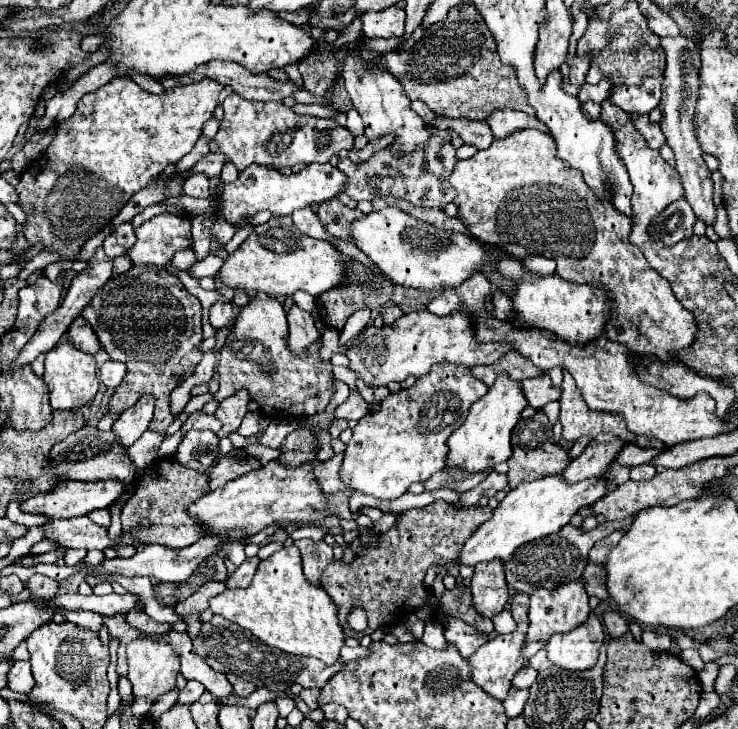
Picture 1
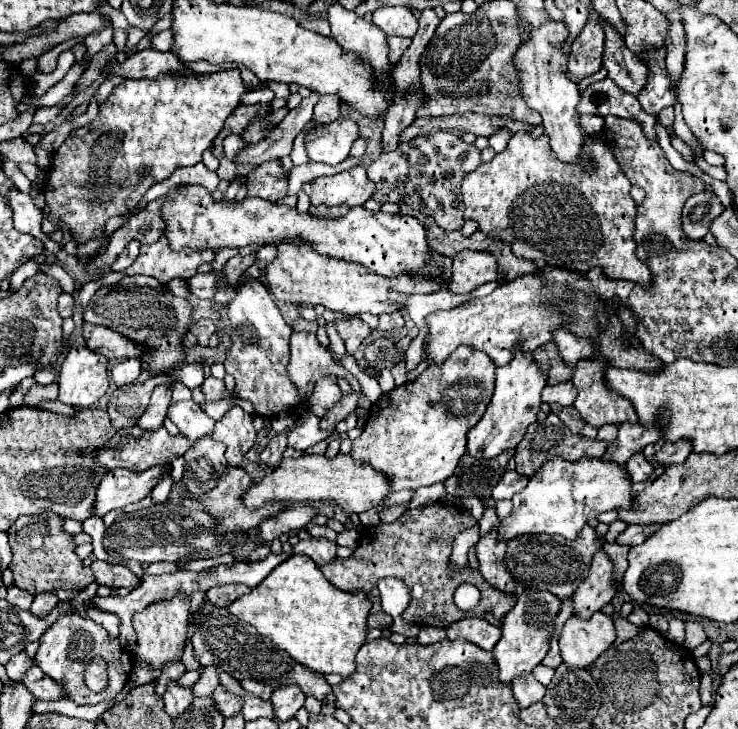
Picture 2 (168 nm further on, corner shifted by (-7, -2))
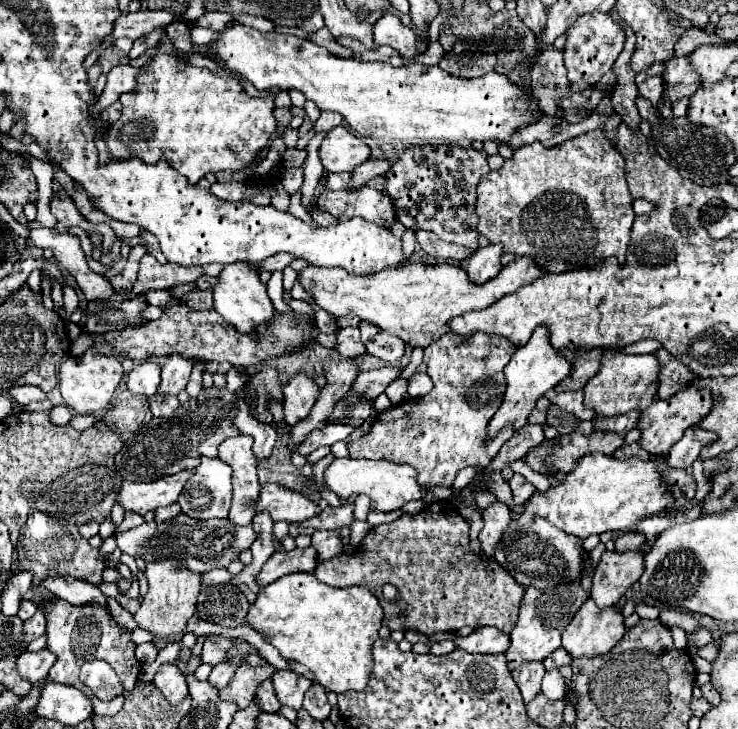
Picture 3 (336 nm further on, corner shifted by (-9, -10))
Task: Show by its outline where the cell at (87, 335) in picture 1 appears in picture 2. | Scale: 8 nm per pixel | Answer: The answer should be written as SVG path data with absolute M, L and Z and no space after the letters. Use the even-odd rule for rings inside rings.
M84 323L82 337L90 351L98 351L100 355L108 359L140 357L144 353L142 347L136 347L136 343L128 343L128 339L124 339L122 335L116 335L112 329L102 327L102 325Z

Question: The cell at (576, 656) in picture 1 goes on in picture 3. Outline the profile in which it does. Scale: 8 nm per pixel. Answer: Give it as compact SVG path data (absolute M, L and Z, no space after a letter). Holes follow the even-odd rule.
M588 599L562 633L562 647L572 657L596 657L608 653L624 633L624 615L616 605L600 609Z

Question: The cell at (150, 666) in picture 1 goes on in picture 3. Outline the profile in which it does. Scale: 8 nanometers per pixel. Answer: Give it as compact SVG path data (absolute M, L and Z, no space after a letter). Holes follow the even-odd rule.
M162 559L162 561L146 563L144 575L148 579L148 593L144 595L144 601L136 611L134 619L142 629L154 633L156 637L154 643L158 645L158 649L162 649L166 647L164 639L172 635L182 635L182 629L186 627L188 619L194 615L196 597L200 593L200 573L180 569L178 565L174 565L172 559Z

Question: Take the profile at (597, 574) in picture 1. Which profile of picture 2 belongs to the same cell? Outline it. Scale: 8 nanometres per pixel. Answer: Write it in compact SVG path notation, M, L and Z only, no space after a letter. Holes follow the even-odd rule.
M604 543L602 549L606 551L606 555L612 561L612 567L614 567L614 585L620 587L620 581L622 581L624 571L626 571L626 555L628 555L630 547L622 547L622 545L616 545L616 543Z

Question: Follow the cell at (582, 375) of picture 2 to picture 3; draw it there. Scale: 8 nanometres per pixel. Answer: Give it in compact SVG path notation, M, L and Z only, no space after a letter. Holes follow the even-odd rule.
M608 349L602 359L602 371L590 379L584 387L584 403L598 415L620 415L634 407L640 407L646 395L656 395L660 363L654 353L650 355L626 355L620 349Z

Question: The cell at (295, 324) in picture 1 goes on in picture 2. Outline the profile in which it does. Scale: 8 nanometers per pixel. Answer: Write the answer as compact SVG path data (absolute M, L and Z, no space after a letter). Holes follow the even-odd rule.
M306 331L292 333L290 355L292 357L288 363L288 373L290 373L292 383L296 383L302 399L310 397L312 387L320 375L334 373L334 375L346 377L350 381L352 389L359 395L358 407L368 410L372 407L371 401L362 394L358 379L354 379L348 371L344 371L342 367L338 367L334 363L328 349L324 345L320 345L316 333L306 333Z

